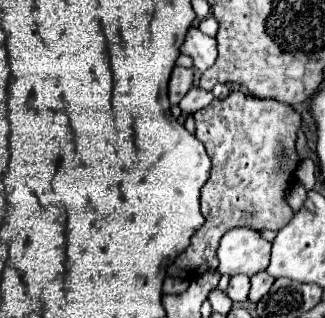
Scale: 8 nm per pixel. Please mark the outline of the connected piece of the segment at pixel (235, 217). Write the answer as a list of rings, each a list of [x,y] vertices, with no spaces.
[[[240,90],[230,92],[226,100],[212,100],[206,108],[198,110],[194,118],[196,118],[196,138],[204,144],[208,156],[212,158],[212,168],[210,178],[200,194],[200,212],[204,216],[204,224],[192,236],[190,246],[168,268],[168,276],[178,276],[186,280],[192,280],[198,274],[218,268],[216,266],[218,242],[230,228],[250,226],[256,228],[258,232],[264,228],[278,232],[280,228],[284,228],[284,224],[288,224],[294,212],[286,202],[286,190],[294,184],[294,170],[298,166],[294,142],[296,132],[300,130],[300,114],[294,108],[274,99],[254,98]]]

